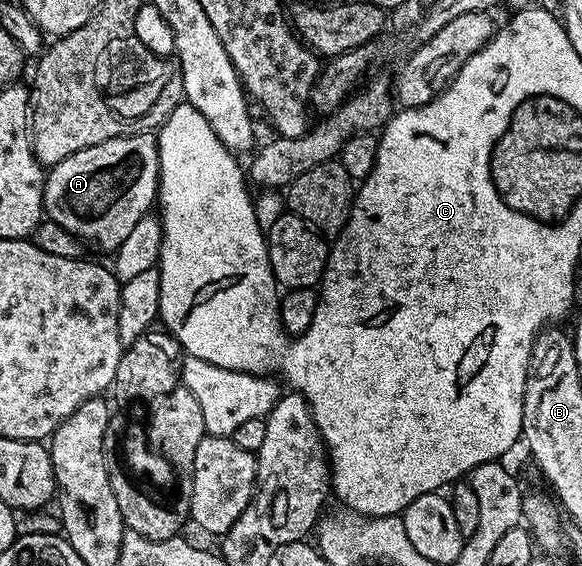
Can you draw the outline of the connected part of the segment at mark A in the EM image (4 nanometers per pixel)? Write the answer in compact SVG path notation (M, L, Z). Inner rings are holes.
M142 129L133 135L121 135L100 145L80 149L64 161L53 164L46 177L42 206L45 218L56 221L56 225L64 225L64 229L82 240L83 244L90 246L91 243L102 251L113 253L124 241L124 237L132 233L136 221L151 214L157 197L158 136L151 132L149 135L146 129Z

